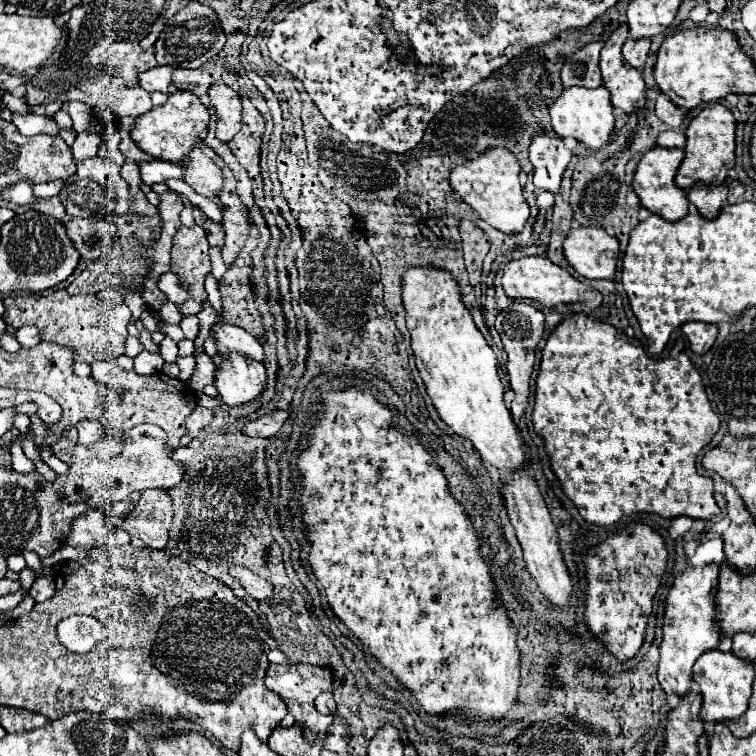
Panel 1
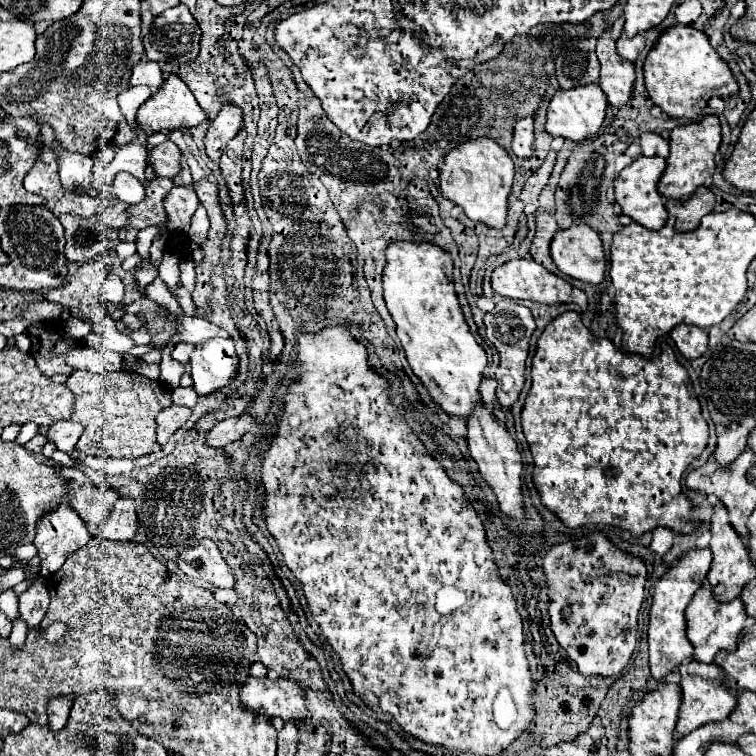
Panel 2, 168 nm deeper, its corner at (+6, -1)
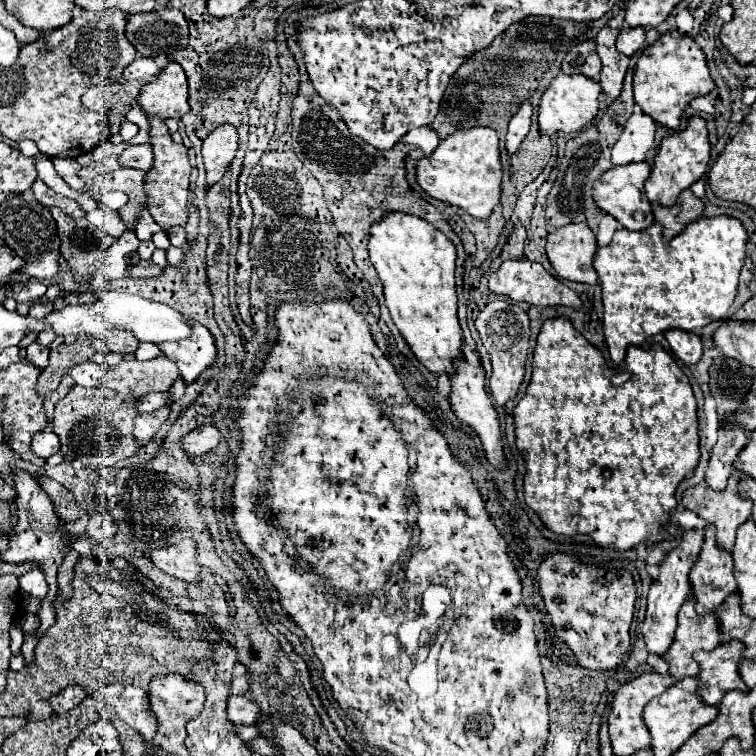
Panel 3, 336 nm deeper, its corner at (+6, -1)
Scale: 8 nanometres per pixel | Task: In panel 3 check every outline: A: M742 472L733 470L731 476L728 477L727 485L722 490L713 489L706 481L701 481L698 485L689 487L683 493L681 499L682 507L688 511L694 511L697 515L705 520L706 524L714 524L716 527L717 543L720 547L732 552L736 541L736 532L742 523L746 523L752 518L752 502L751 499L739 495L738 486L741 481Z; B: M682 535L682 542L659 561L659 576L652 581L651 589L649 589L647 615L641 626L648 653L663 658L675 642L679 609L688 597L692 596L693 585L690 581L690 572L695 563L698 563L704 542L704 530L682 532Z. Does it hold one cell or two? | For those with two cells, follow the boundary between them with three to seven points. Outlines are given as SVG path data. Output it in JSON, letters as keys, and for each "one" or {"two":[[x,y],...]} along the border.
{"A":"one","B":"one"}

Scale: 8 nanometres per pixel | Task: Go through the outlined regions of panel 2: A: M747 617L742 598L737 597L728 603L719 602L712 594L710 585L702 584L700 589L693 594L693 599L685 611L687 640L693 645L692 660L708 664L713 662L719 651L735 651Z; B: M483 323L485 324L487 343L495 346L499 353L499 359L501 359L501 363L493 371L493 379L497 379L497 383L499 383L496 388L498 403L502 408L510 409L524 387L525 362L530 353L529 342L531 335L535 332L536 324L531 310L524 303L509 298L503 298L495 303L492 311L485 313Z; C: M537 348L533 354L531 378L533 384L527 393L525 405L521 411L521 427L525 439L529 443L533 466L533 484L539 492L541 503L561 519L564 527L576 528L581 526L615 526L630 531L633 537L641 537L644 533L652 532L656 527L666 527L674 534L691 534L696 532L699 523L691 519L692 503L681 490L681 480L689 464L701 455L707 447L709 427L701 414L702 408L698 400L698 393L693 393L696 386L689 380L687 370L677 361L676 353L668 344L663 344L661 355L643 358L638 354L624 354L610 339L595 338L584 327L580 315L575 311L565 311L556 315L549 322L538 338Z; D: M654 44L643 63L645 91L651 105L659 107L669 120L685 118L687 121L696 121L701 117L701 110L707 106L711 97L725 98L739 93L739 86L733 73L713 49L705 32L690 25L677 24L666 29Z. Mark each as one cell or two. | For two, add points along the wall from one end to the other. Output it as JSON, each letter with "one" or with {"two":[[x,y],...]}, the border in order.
{"A":"one","B":"one","C":"one","D":"one"}

